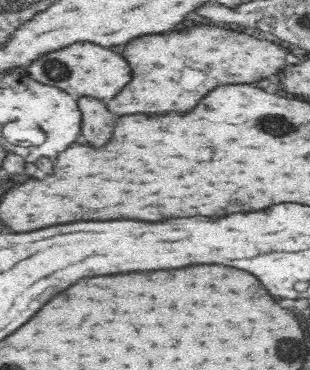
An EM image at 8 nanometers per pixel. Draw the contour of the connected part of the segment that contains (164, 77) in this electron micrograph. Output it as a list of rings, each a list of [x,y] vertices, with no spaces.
[[[201,26],[181,34],[145,35],[125,45],[125,58],[133,64],[133,84],[123,88],[107,102],[117,116],[127,114],[187,114],[205,94],[225,84],[251,84],[269,78],[285,68],[285,48],[273,41],[257,39],[253,34]]]

